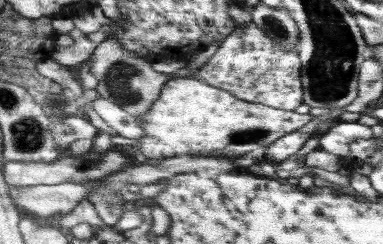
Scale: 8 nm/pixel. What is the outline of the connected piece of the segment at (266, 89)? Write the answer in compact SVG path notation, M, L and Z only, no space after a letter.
M247 22L236 28L219 45L208 62L198 70L195 79L228 91L234 97L250 103L267 105L274 109L293 111L302 105L303 90L300 78L301 62L297 50L280 51L270 38L254 23Z

